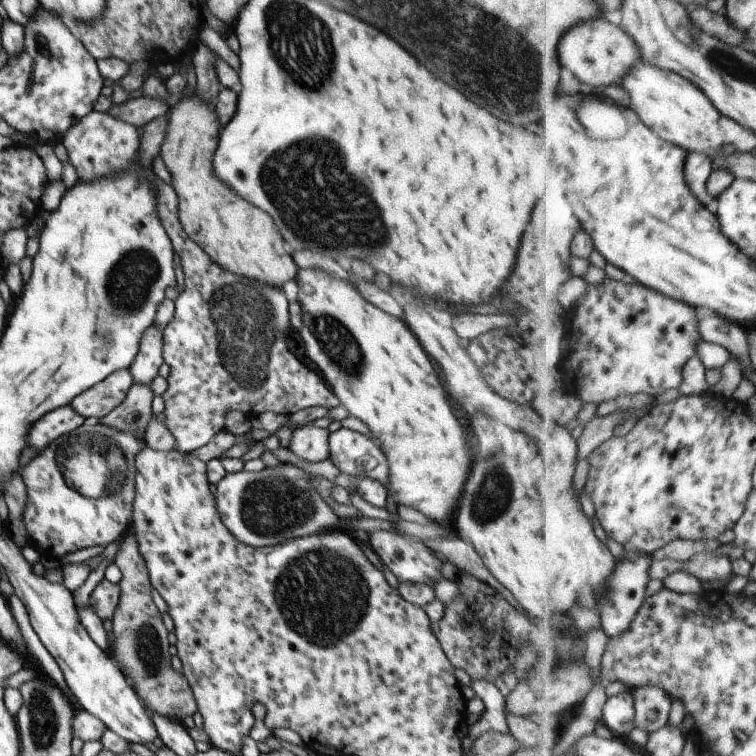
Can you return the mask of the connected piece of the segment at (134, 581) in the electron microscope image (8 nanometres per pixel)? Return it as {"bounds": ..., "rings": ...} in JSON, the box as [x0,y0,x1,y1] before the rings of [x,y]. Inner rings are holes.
{"bounds":[107,530,197,723],"rings":[[[128,530],[128,535],[123,536],[121,542],[112,561],[122,573],[122,580],[119,582],[121,596],[111,619],[114,640],[110,643],[107,654],[134,688],[147,711],[182,723],[187,716],[193,716],[197,712],[195,697],[183,674],[176,672],[171,666],[169,632],[152,601],[149,573],[139,552],[134,532]]]}

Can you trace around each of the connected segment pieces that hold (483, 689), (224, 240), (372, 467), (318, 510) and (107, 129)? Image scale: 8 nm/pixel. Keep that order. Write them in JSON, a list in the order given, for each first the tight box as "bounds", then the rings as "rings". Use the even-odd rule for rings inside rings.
[{"bounds":[467,679,509,741],"rings":[[[474,679],[472,691],[482,694],[485,710],[479,720],[468,726],[467,737],[474,741],[484,732],[500,732],[509,734],[505,720],[505,698],[500,695],[494,682],[485,679]]]},{"bounds":[160,92,299,288],"rings":[[[195,92],[191,96],[182,97],[168,114],[168,136],[160,148],[162,160],[170,170],[172,186],[178,194],[178,217],[182,229],[193,242],[202,248],[202,251],[214,262],[231,274],[265,283],[274,288],[283,288],[286,282],[295,280],[299,268],[293,257],[284,250],[284,240],[272,218],[264,210],[249,204],[230,191],[222,180],[218,180],[212,172],[210,160],[216,150],[220,127],[216,122],[214,108],[204,104],[196,98]]]},{"bounds":[329,427,389,492],"rings":[[[342,427],[330,433],[329,458],[334,466],[345,475],[378,480],[389,492],[388,462],[380,450],[360,432]]]},{"bounds":[214,464,338,547],"rings":[[[284,464],[276,468],[265,467],[262,471],[244,471],[228,473],[216,486],[214,492],[215,506],[221,515],[222,525],[233,538],[247,546],[268,547],[278,545],[291,539],[316,535],[326,530],[338,529],[336,516],[330,507],[315,492],[308,481],[310,474],[292,464]]]},{"bounds":[61,110,140,183],"rings":[[[93,110],[91,114],[70,127],[62,138],[61,142],[68,151],[68,159],[78,175],[78,180],[88,183],[94,178],[126,172],[136,158],[140,136],[132,124],[112,117],[109,113]]]}]

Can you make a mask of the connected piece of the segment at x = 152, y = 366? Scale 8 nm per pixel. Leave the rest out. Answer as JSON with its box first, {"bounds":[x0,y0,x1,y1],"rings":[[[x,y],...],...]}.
{"bounds":[129,324,164,386],"rings":[[[152,324],[142,336],[138,355],[129,369],[133,383],[149,386],[159,376],[160,366],[164,363],[162,346],[163,330]]]}

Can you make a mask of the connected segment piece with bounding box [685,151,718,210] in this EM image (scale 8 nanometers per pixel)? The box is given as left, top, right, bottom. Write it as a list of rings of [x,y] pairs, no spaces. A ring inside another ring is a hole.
[[[697,151],[689,152],[688,165],[685,171],[693,192],[696,192],[698,199],[702,203],[706,202],[706,206],[712,210],[718,205],[718,199],[708,191],[707,186],[712,174],[716,171],[713,162],[714,160],[708,154]]]

